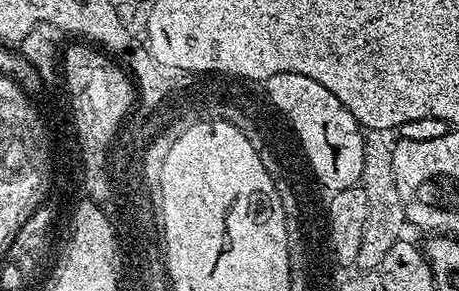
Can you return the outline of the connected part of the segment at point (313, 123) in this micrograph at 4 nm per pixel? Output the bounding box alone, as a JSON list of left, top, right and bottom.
[265,73,364,193]

